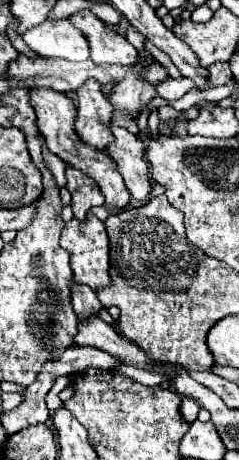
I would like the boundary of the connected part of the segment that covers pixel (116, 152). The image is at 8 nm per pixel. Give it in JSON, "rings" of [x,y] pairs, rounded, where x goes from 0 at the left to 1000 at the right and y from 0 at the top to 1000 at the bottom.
{"rings":[[[460,270],[460,287],[477,296],[477,309],[460,309],[444,326],[452,339],[485,352],[494,374],[510,378],[544,426],[569,435],[628,430],[636,396],[628,396],[628,365],[603,343],[594,304],[577,304],[527,278],[494,278],[469,270]]]}

